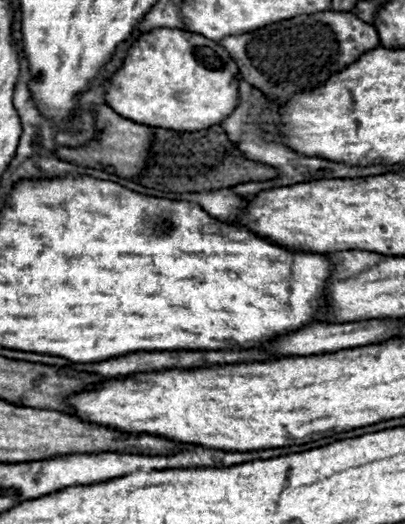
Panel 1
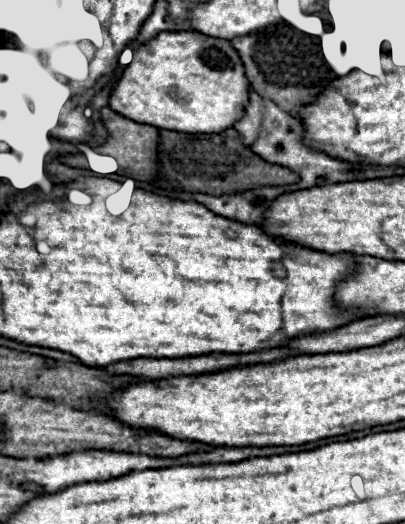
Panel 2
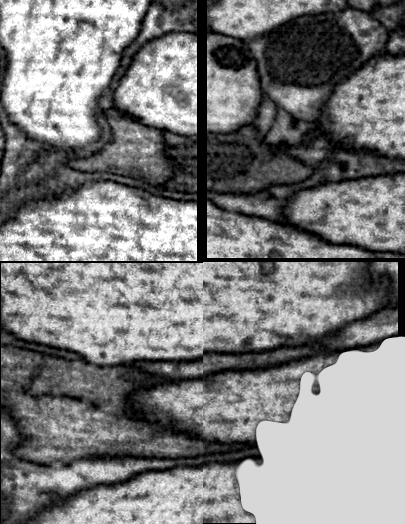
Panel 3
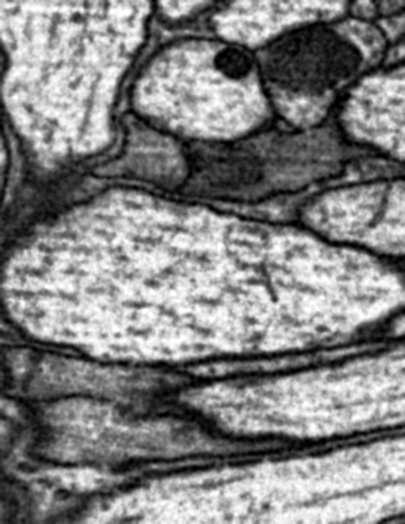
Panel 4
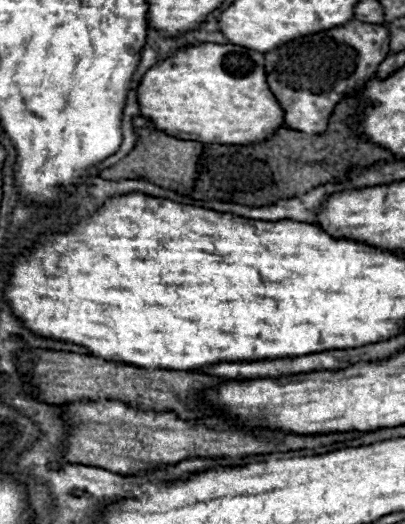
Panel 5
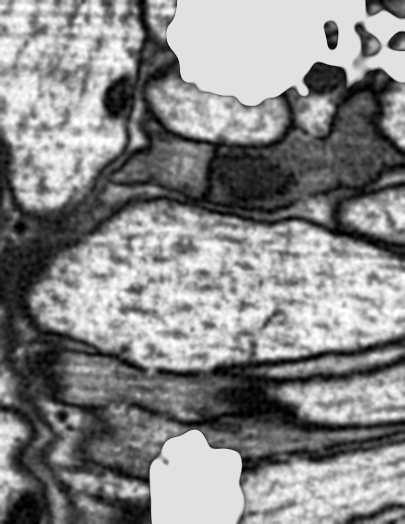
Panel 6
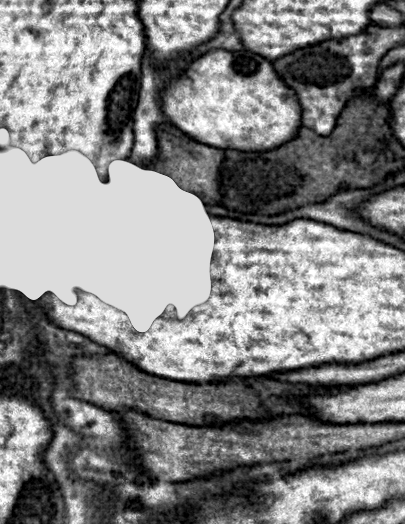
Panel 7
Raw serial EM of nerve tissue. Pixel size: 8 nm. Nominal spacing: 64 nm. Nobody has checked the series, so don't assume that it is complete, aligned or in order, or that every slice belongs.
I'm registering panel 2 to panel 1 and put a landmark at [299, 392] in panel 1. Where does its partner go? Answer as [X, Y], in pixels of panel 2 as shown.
[294, 391]

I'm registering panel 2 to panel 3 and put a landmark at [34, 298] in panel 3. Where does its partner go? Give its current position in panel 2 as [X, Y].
[34, 298]

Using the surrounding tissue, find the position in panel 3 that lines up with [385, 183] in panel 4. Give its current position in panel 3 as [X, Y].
[389, 179]

